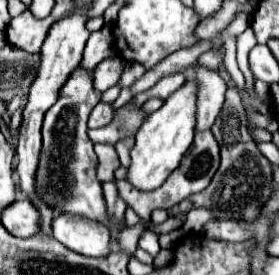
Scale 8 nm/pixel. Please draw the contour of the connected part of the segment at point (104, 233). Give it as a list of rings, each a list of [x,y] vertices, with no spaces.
[[[59,213],[53,219],[53,237],[67,249],[87,257],[109,255],[109,229],[85,217],[75,217],[71,213]]]

